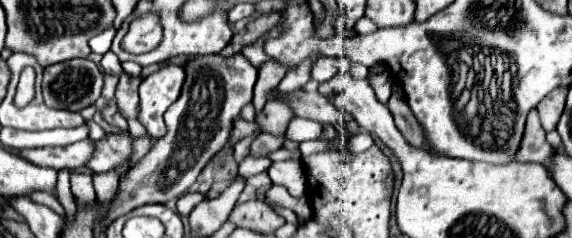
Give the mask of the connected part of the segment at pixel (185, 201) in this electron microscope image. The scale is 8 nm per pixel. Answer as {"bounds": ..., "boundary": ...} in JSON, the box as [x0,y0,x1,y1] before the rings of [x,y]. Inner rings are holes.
{"bounds":[178,192,218,216],"boundary":[[[194,192],[194,194],[184,194],[184,196],[180,196],[180,200],[178,200],[178,214],[182,214],[182,216],[188,216],[190,214],[190,210],[202,200],[202,198],[214,198],[214,196],[218,196],[218,192],[208,192],[206,196],[202,196],[200,192]]]}

